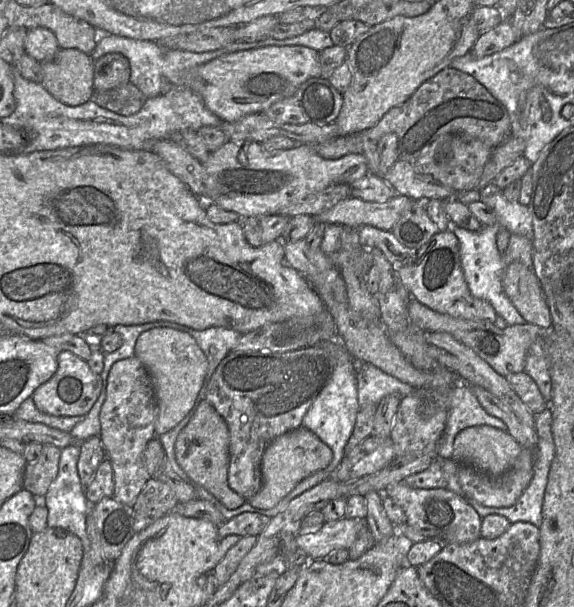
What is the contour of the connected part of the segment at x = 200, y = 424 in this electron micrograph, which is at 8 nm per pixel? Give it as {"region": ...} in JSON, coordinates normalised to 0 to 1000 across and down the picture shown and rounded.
{"region":[[[354,657],[328,699],[314,710],[305,728],[305,755],[328,786],[366,811],[397,839],[411,839],[427,820],[397,797],[399,708],[390,690],[373,671]]]}

